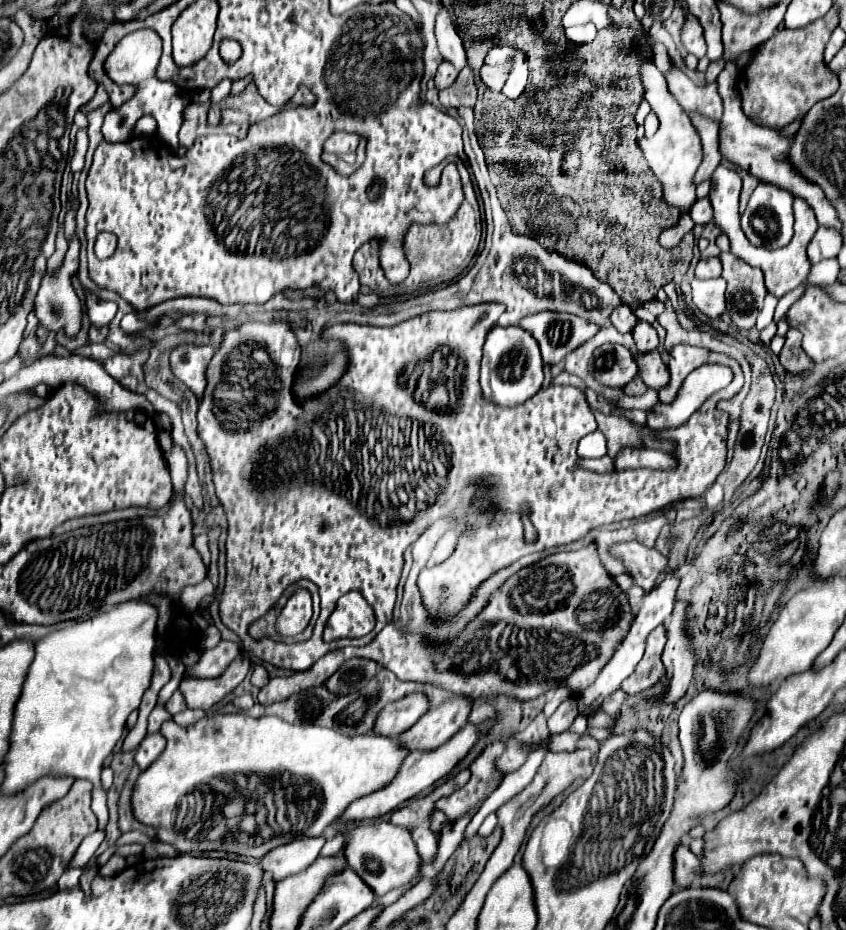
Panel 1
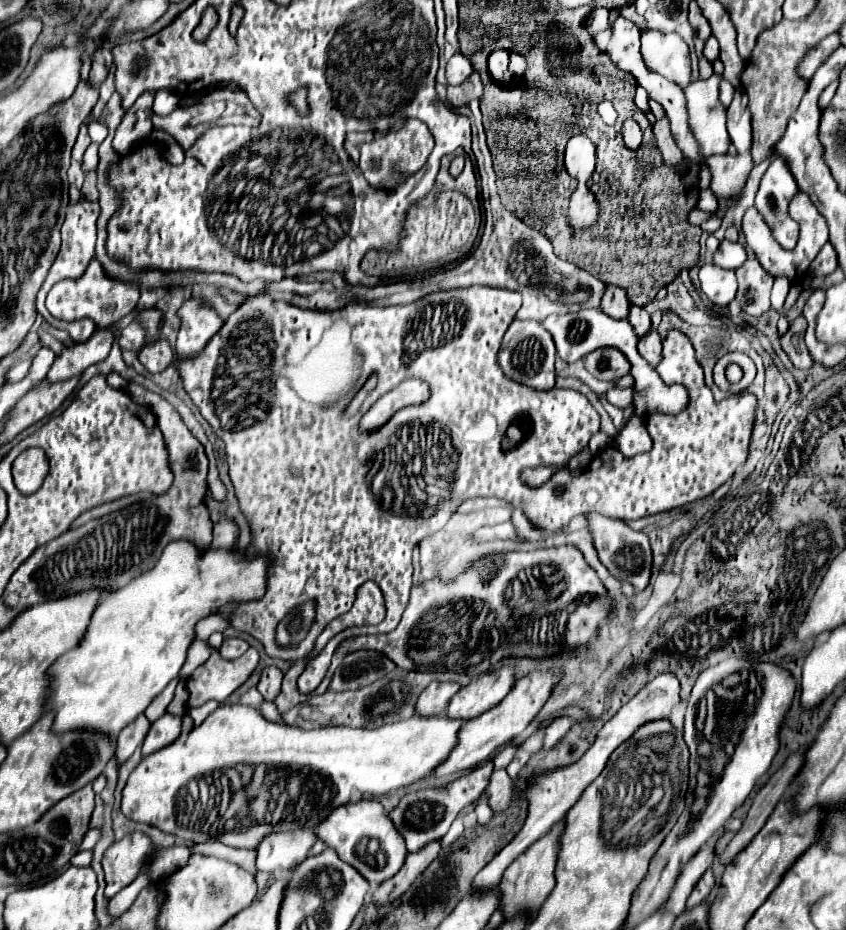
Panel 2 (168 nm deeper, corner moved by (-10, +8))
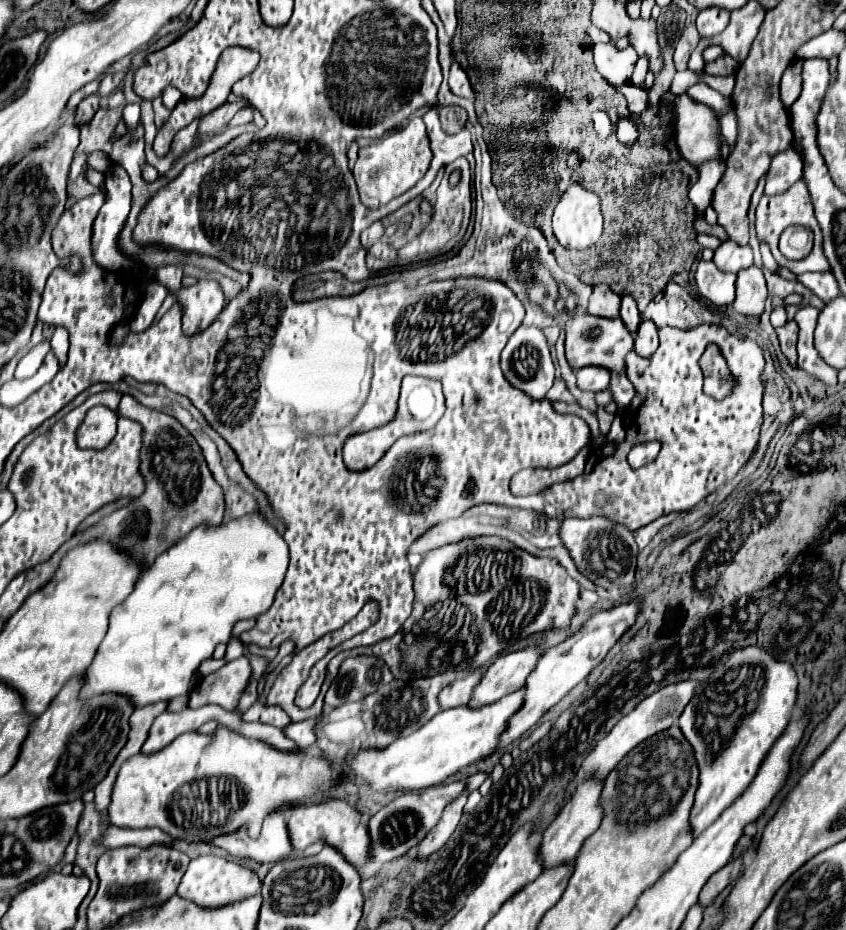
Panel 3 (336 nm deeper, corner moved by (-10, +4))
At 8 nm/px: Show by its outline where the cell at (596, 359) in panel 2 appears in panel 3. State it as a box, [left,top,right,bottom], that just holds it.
[577,368,607,392]

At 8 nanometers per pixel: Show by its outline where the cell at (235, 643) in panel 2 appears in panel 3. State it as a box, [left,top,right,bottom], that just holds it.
[225,638,243,662]

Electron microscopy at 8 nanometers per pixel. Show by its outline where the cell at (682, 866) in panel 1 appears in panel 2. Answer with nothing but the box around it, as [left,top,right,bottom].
[687,868,715,908]

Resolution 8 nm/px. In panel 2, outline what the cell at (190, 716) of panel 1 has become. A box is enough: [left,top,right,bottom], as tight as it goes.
[187,702,219,726]

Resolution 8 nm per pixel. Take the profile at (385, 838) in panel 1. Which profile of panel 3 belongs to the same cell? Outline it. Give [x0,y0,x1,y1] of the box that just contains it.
[287,798,369,864]

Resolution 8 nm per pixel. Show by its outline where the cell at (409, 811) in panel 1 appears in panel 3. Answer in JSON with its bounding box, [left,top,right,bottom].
[367,786,453,864]

